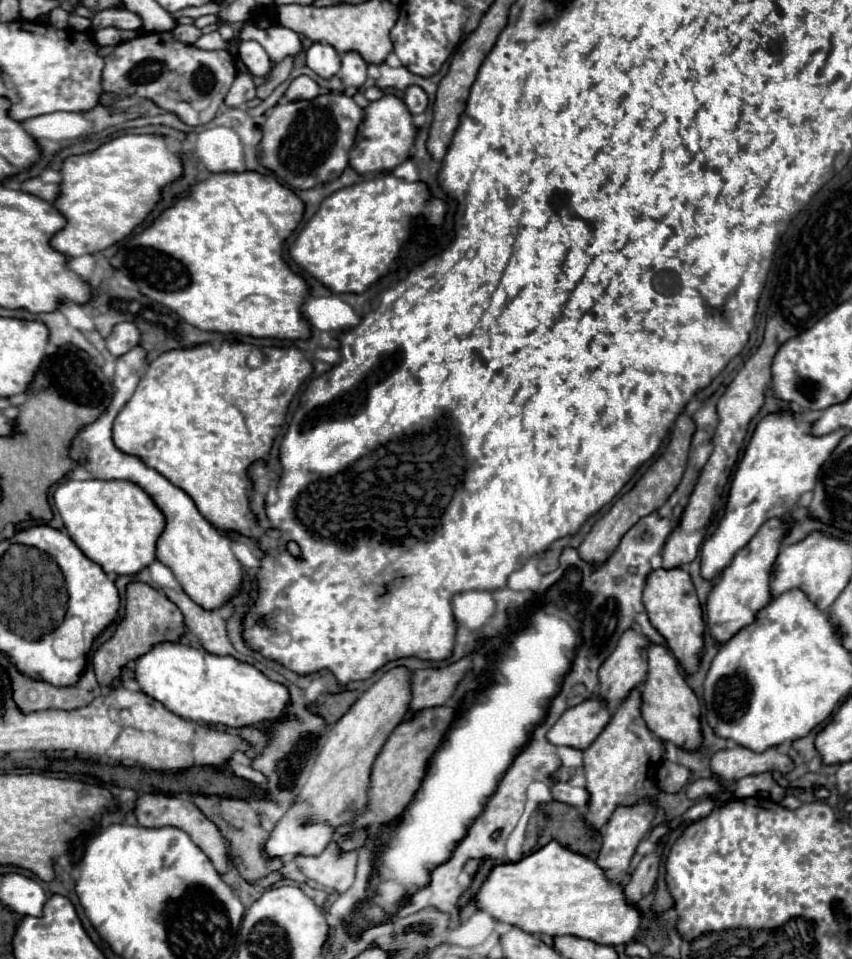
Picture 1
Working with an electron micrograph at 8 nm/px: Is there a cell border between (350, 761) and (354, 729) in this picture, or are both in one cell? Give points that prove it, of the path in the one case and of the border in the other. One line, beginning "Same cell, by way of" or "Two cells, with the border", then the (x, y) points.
Same cell, by way of (347, 745)

